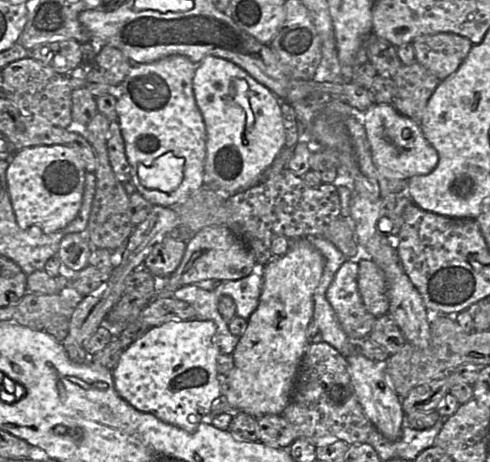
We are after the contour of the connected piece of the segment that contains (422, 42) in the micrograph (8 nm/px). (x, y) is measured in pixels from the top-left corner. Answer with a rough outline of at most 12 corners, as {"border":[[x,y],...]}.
{"border":[[451,32],[420,35],[415,61],[440,81],[473,46]]}

